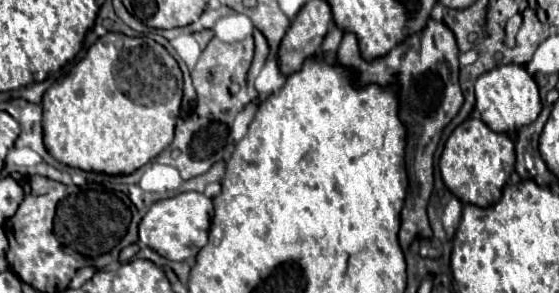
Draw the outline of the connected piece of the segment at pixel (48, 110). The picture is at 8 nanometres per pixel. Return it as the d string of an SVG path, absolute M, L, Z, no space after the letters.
M107 32L103 38L99 38L89 52L85 54L83 60L79 60L75 64L75 68L61 80L53 82L51 88L43 94L43 140L45 140L45 148L47 152L59 160L65 166L73 166L79 170L87 170L87 172L103 172L103 174L131 174L137 168L153 162L171 142L173 142L173 132L175 132L175 120L179 116L181 110L181 100L183 100L183 74L179 64L175 62L175 58L155 40L151 38L129 38L125 34L115 34L115 32Z

